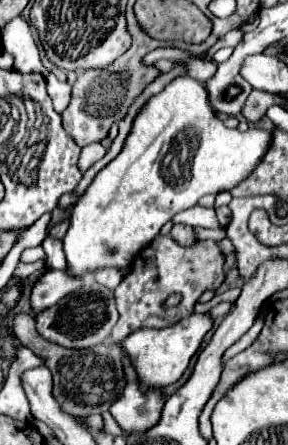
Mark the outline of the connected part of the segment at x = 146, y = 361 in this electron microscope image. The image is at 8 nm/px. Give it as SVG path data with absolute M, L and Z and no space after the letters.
M189 314L187 318L179 320L177 324L161 330L149 330L141 328L137 332L131 332L123 342L119 342L119 348L127 352L133 358L133 364L139 374L139 382L143 388L165 388L181 378L181 374L187 370L191 356L199 350L203 336L213 328L211 314Z

